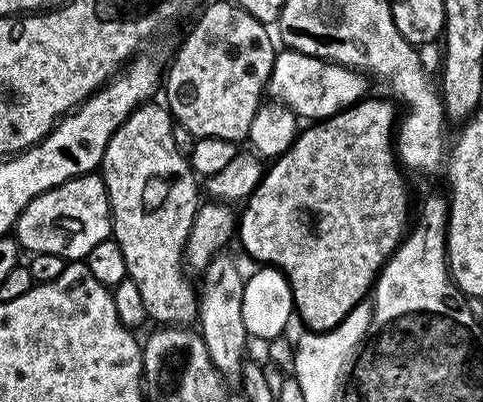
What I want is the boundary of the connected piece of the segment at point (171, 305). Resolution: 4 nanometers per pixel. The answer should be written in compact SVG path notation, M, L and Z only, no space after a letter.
M164 103L140 104L126 118L123 126L111 134L111 142L107 142L107 150L101 159L99 175L105 181L109 195L112 239L117 241L119 250L123 250L128 277L134 280L142 294L148 319L153 322L158 320L156 323L161 326L189 326L199 316L199 292L194 281L192 284L188 280L190 277L183 261L191 222L199 207L199 180L189 166L186 153L180 152L175 146L175 137L171 134L174 123L172 112Z

